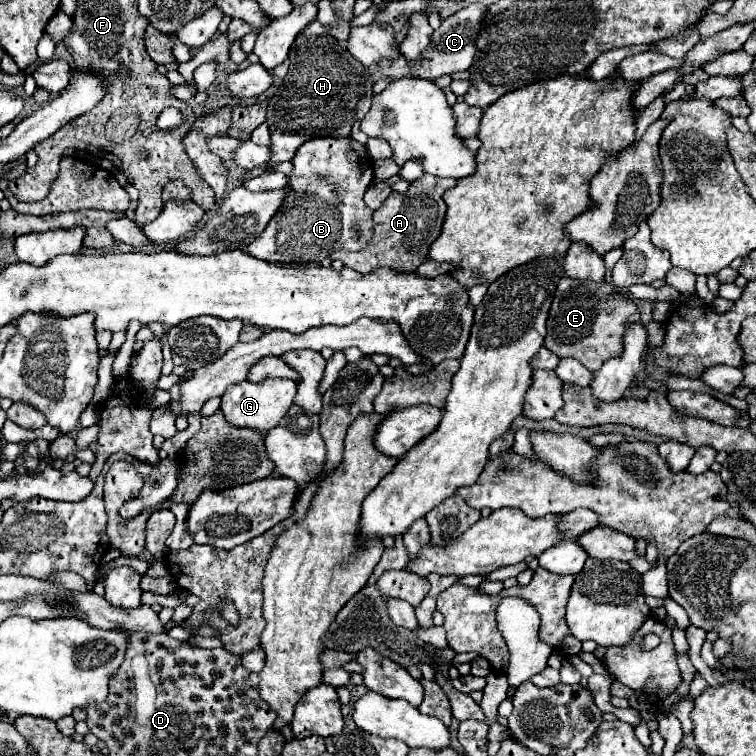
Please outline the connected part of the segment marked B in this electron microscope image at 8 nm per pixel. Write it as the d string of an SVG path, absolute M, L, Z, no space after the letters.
M351 136L339 140L339 138L315 138L307 140L307 144L299 146L299 152L295 152L293 160L293 172L287 176L287 200L283 200L283 208L269 220L267 228L259 238L255 238L247 246L247 254L267 260L267 262L321 262L335 250L361 250L369 244L373 236L373 220L371 214L373 210L363 202L363 196L373 180L373 160L367 156L367 148L359 142L355 142Z

